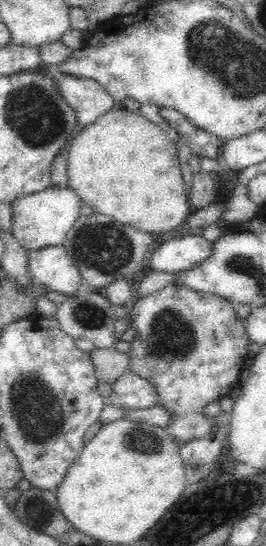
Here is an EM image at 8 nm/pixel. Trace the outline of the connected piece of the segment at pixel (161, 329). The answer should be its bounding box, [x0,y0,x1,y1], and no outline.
[126,284,250,444]

